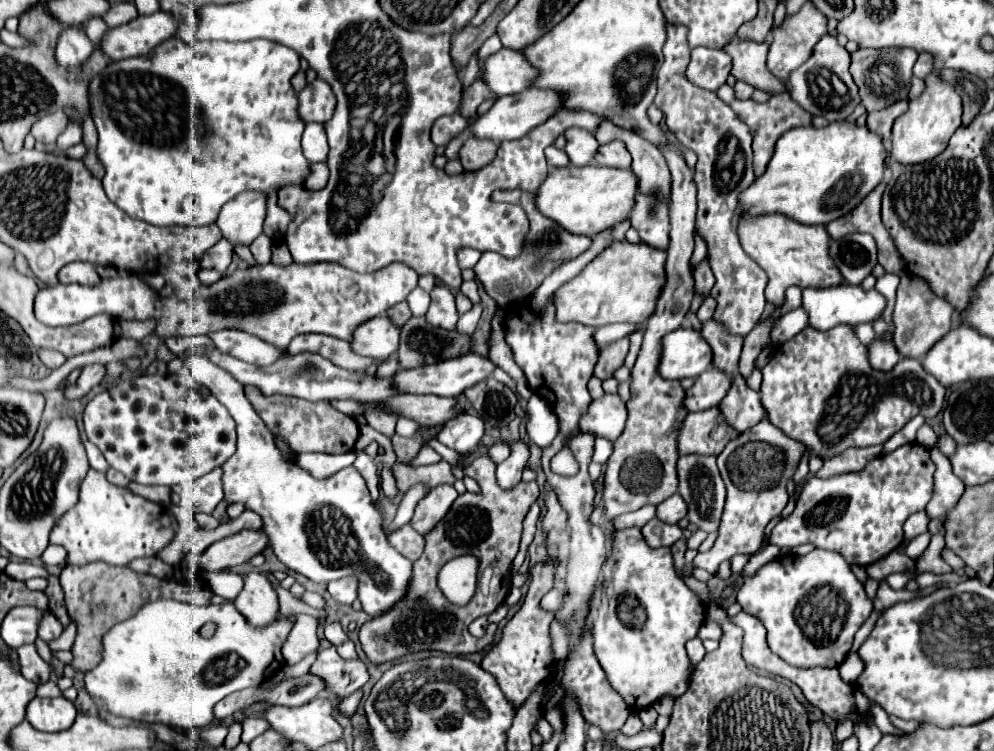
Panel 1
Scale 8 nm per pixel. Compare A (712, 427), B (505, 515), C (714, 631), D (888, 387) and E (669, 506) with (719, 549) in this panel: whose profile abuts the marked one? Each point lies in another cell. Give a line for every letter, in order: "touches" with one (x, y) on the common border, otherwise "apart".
A: touches (727, 444)
B: apart
C: apart
D: touches (784, 433)
E: apart

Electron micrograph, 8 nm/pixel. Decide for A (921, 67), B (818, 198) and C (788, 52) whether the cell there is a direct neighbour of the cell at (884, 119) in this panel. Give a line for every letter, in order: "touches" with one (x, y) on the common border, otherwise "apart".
A: apart
B: touches (877, 132)
C: apart

